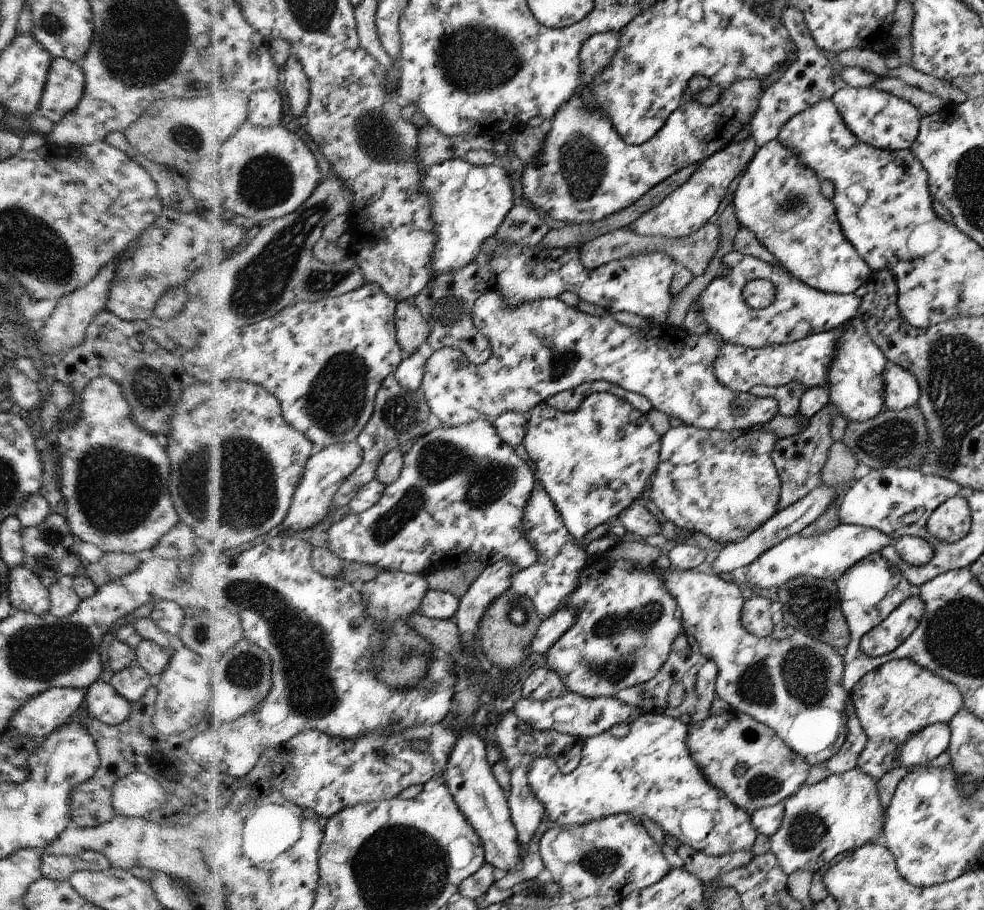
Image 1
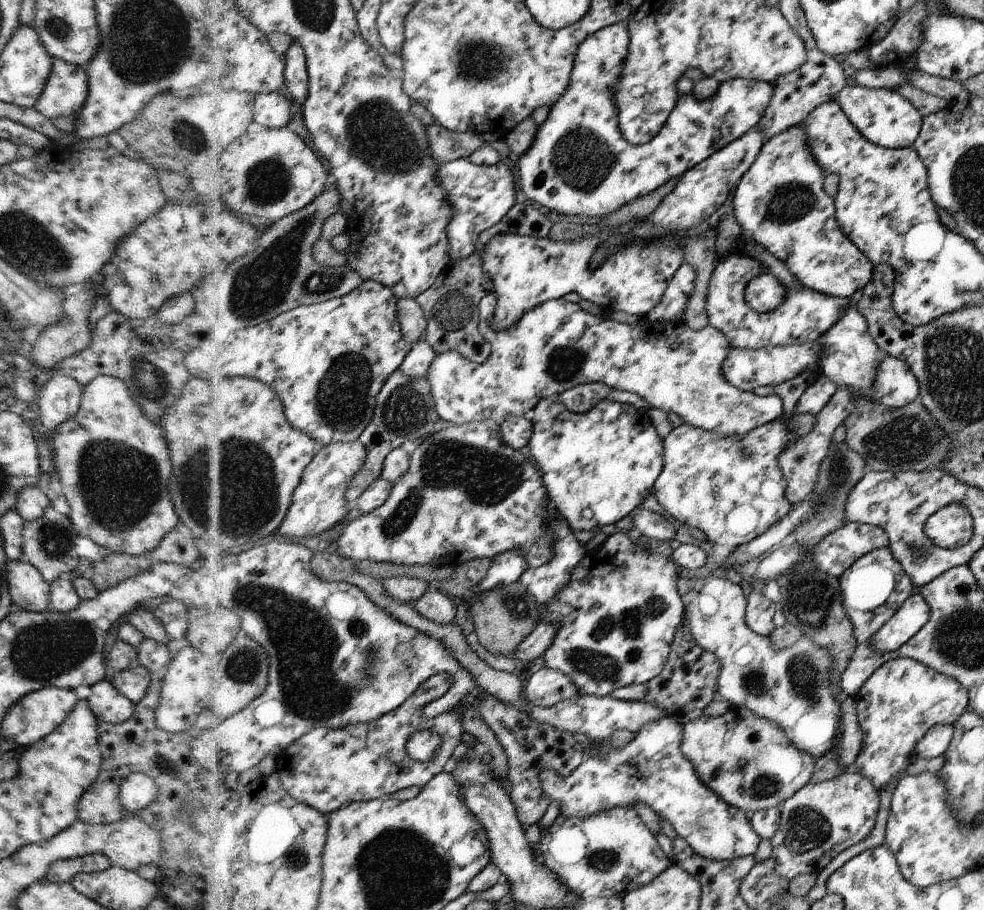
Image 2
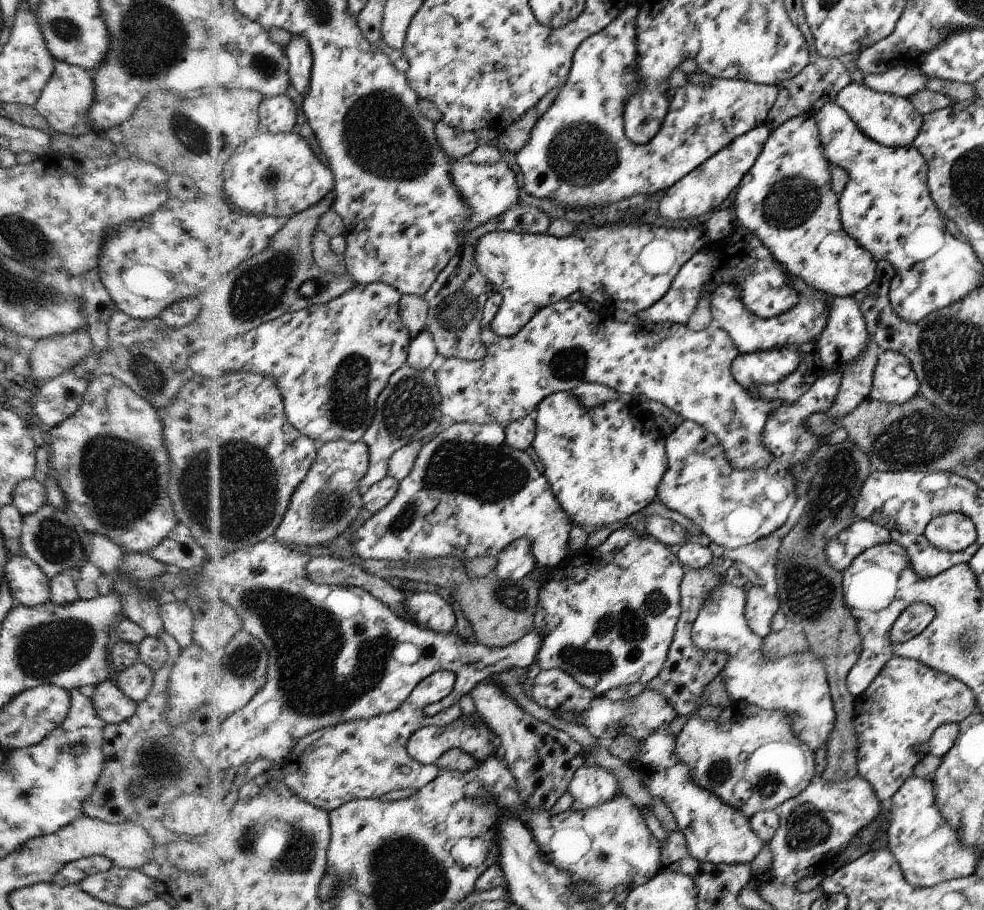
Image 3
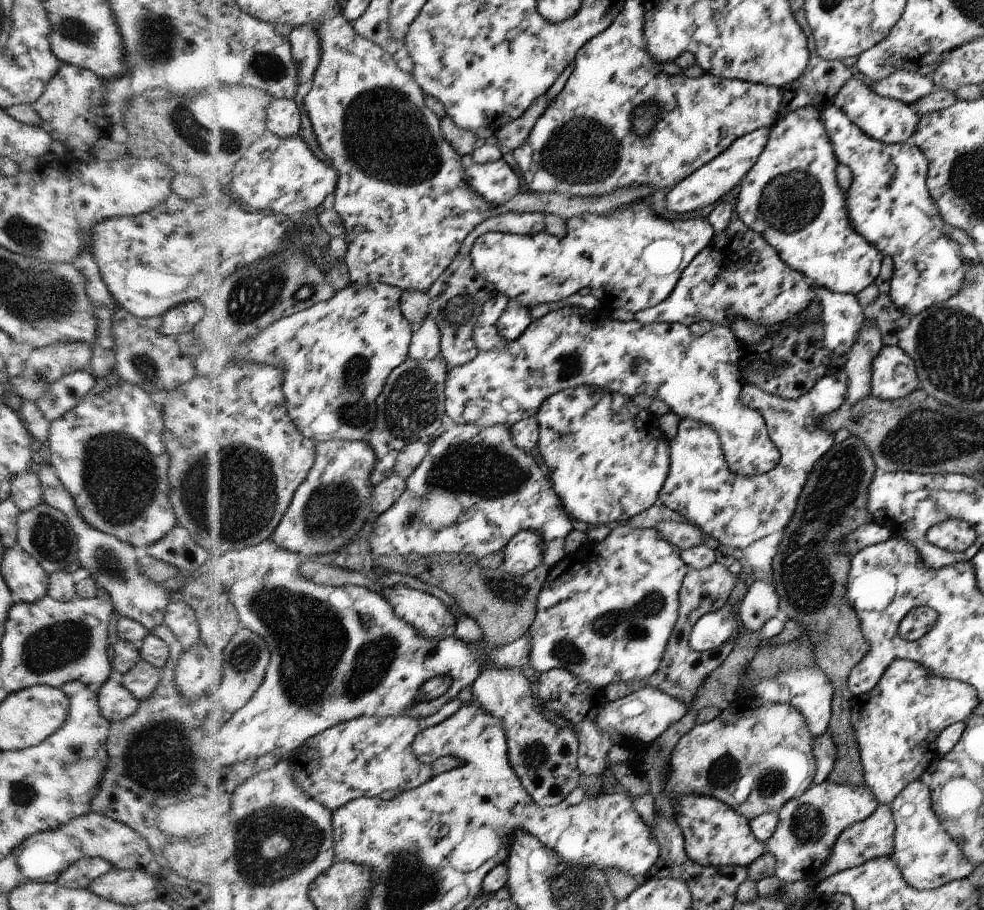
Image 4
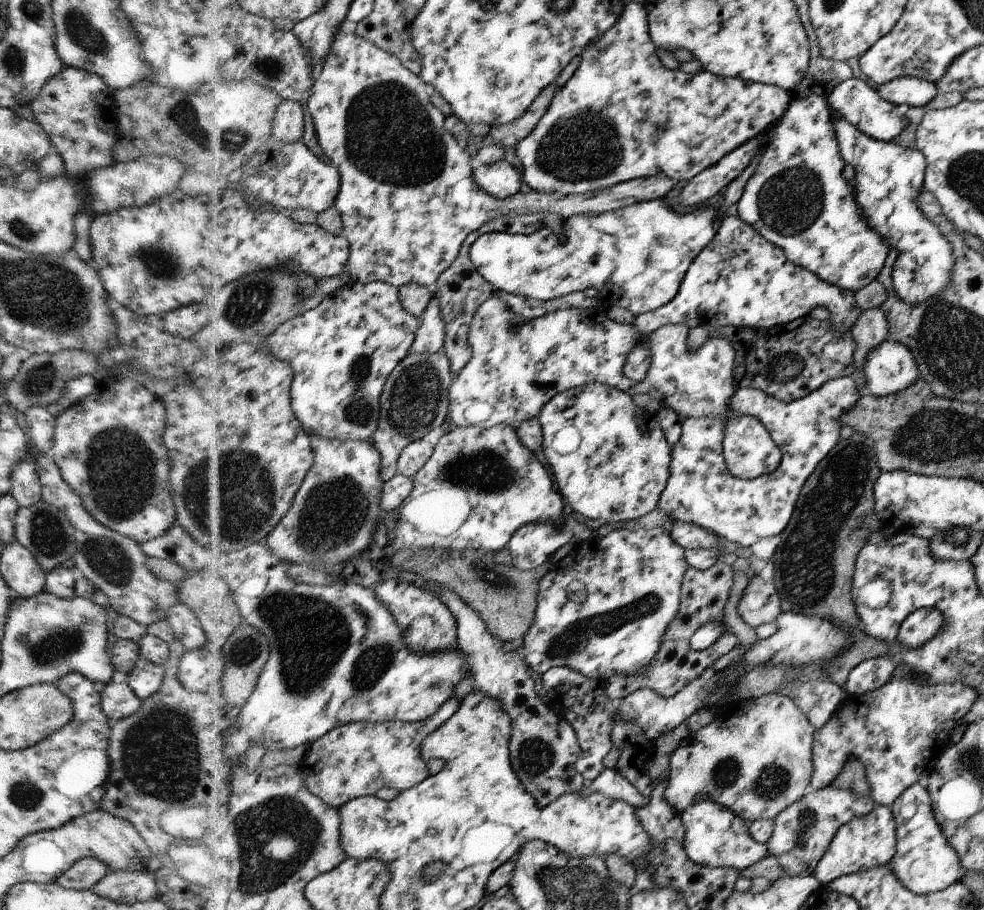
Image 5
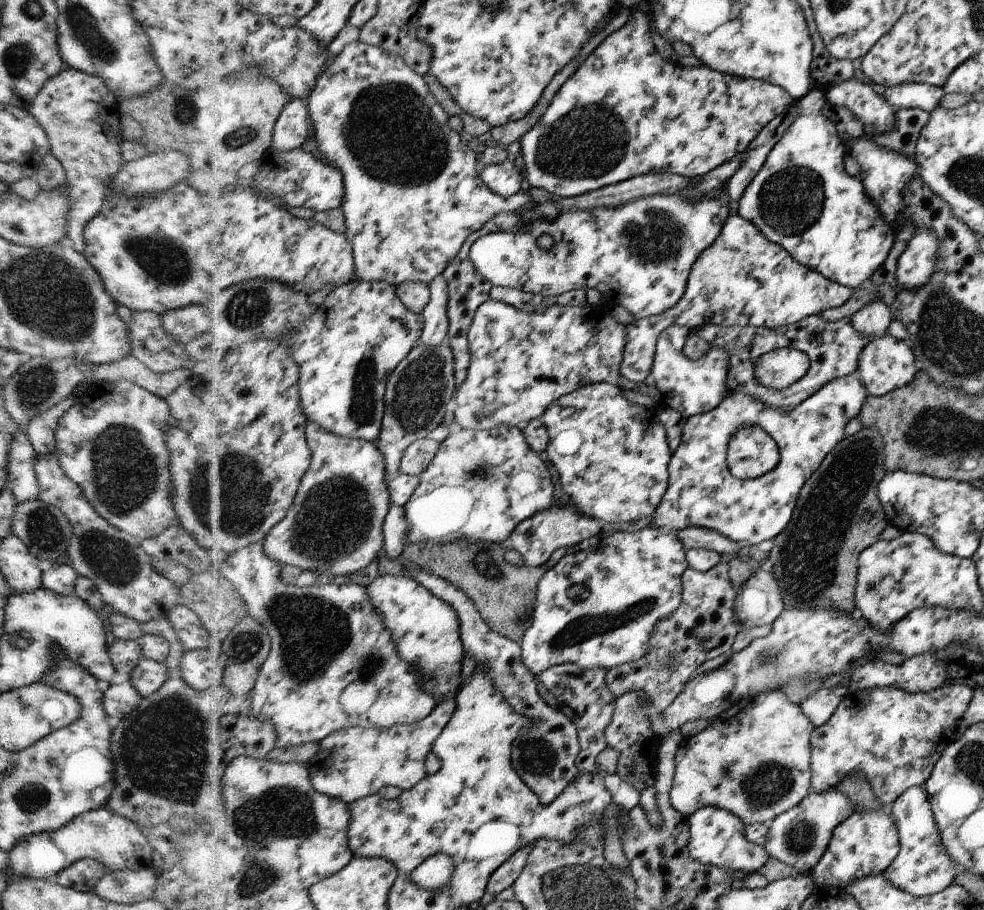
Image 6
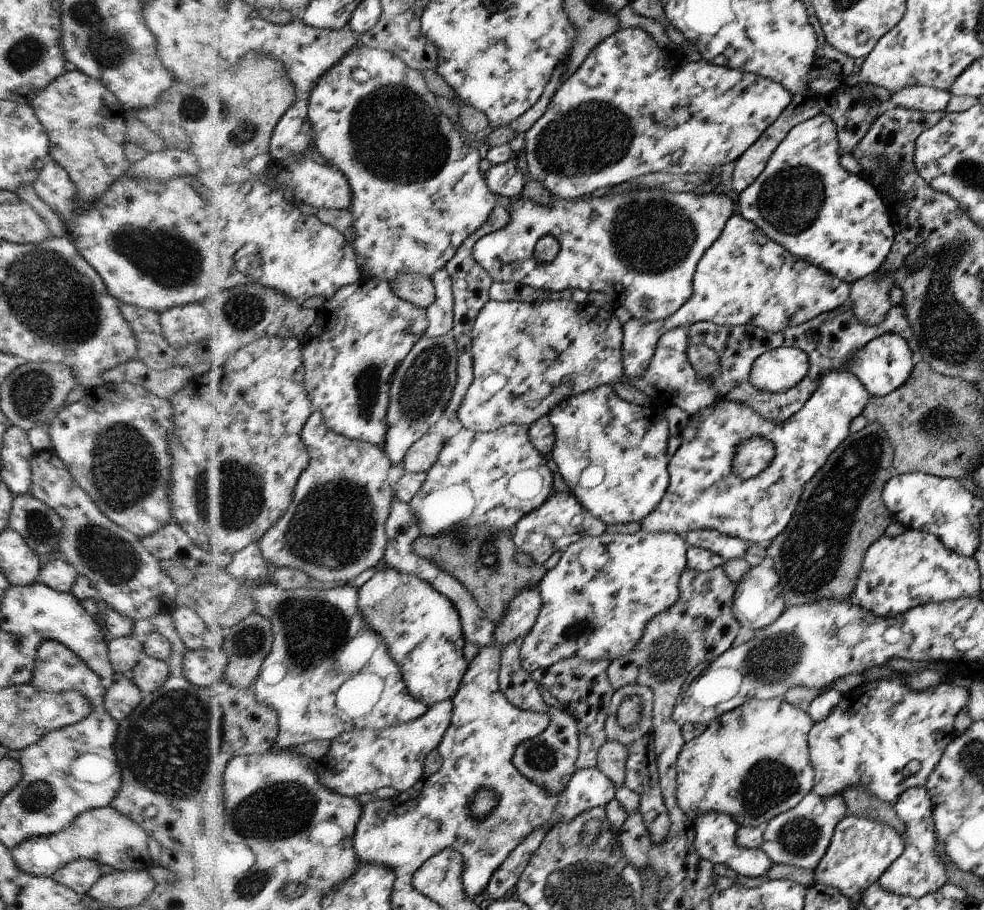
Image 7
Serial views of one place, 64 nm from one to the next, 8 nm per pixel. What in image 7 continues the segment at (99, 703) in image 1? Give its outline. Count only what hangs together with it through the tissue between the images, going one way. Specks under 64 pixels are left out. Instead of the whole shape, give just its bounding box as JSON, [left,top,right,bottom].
[104,679,143,722]

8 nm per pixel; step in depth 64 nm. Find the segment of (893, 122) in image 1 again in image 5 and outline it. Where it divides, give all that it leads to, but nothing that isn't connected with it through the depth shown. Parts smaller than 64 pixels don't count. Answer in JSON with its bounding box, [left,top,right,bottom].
[827,77,909,142]

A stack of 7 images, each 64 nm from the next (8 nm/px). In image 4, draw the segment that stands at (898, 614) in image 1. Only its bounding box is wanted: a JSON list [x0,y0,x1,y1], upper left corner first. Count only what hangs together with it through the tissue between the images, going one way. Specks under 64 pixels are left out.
[898,606,939,641]

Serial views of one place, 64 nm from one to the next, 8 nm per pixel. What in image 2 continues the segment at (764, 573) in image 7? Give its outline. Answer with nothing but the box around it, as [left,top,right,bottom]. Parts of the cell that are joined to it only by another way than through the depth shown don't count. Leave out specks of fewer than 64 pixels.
[745,586,776,637]

